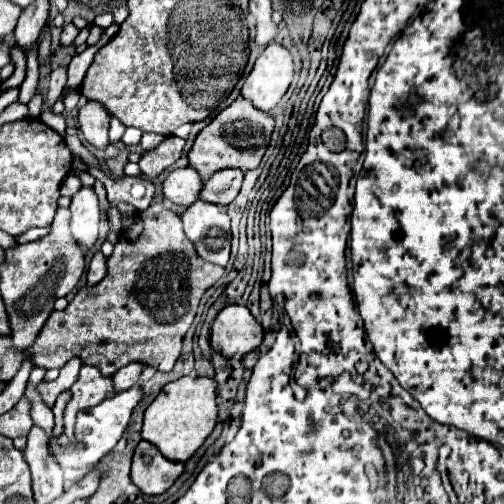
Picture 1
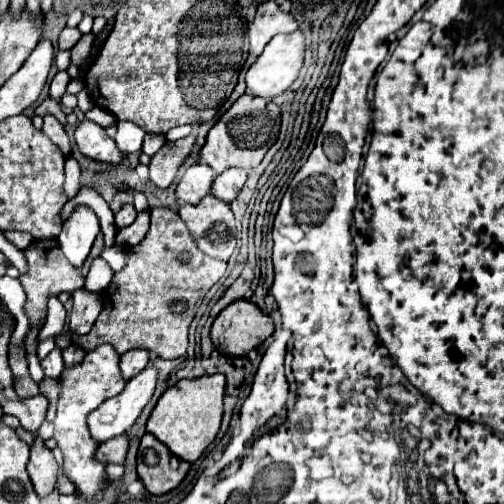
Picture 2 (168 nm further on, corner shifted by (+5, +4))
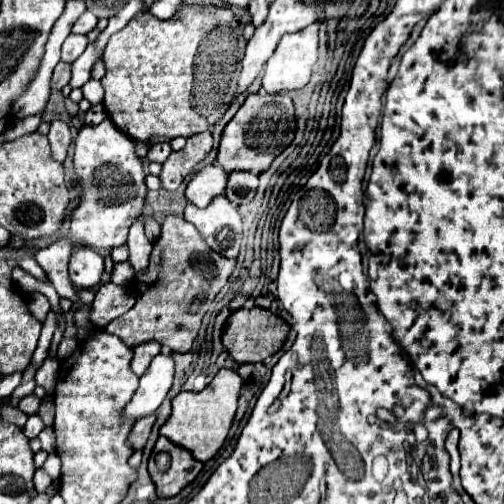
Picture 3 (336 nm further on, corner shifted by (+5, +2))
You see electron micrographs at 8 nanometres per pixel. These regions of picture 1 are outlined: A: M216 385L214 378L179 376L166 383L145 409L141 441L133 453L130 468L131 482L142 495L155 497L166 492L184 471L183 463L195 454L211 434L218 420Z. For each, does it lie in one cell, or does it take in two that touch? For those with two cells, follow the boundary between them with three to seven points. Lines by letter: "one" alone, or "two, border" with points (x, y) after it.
A: two, border (141, 439), (152, 444), (168, 459), (182, 463)

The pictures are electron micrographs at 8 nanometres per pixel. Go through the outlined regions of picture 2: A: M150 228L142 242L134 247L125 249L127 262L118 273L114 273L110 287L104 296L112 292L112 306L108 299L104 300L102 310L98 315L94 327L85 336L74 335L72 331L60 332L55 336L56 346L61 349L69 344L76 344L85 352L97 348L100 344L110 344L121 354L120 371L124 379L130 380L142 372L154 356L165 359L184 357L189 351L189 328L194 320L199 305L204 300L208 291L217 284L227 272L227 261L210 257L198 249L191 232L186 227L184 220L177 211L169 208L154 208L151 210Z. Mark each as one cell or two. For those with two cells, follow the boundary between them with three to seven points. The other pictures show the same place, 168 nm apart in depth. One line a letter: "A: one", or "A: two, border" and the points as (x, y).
A: two, border (121, 355), (132, 348), (146, 349), (152, 355)

